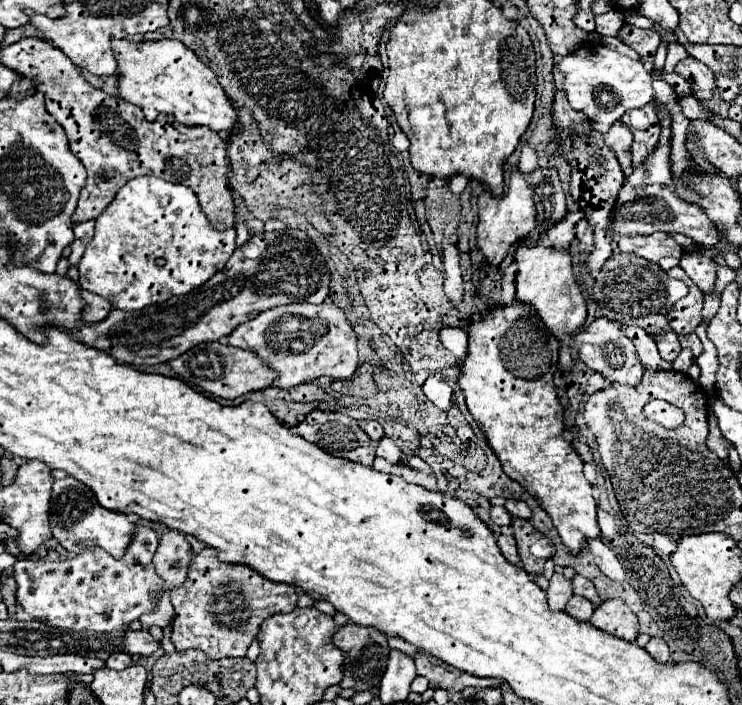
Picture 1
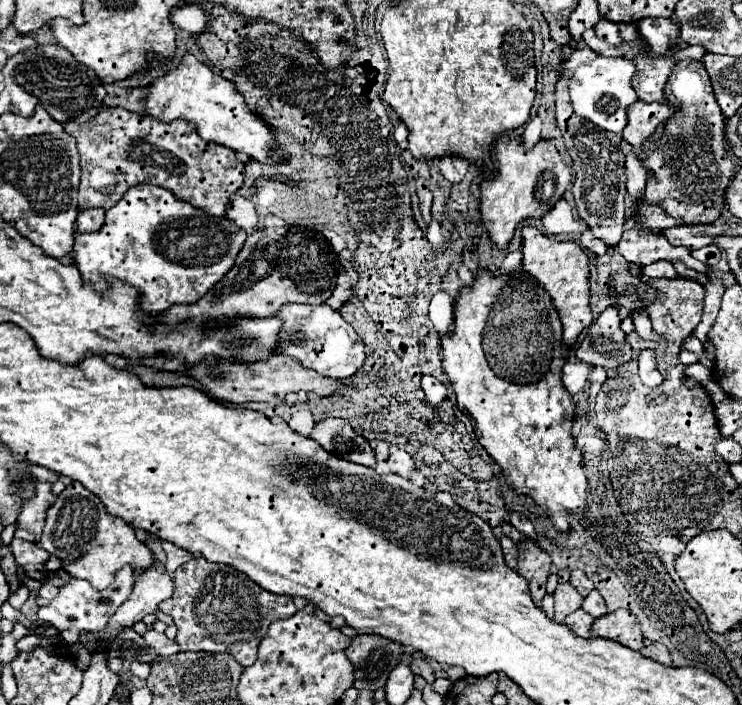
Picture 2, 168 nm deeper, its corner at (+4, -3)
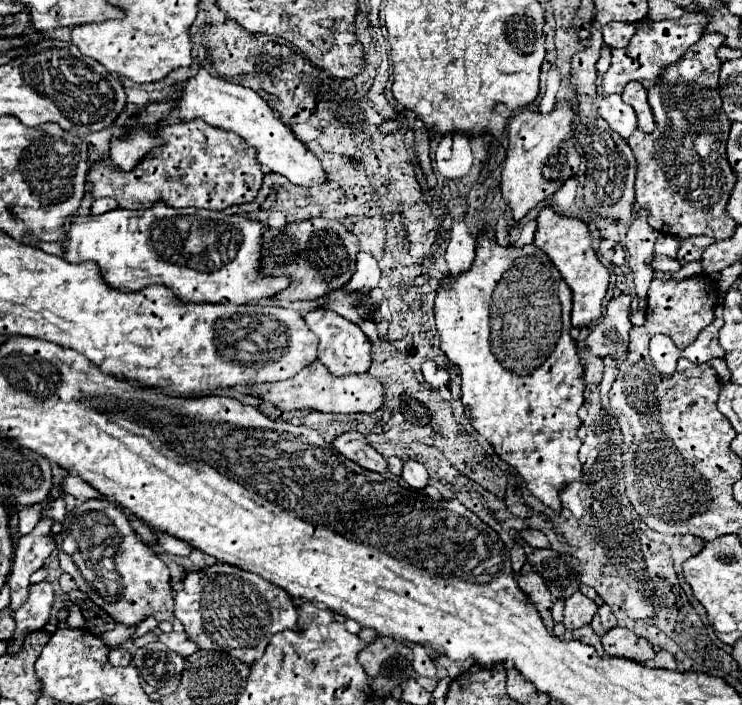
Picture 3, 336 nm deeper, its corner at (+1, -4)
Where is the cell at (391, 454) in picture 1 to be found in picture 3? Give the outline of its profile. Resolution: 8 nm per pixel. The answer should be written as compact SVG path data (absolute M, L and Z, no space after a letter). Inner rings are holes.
M405 460L403 462L403 474L401 478L411 486L411 488L425 488L427 486L427 470L423 464L419 464L417 460Z

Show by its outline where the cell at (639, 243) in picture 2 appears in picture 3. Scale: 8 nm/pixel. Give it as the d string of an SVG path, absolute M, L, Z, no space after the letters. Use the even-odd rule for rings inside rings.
M659 234L657 242L655 242L655 256L675 258L675 256L677 256L677 248L679 248L679 240L677 240L675 236Z

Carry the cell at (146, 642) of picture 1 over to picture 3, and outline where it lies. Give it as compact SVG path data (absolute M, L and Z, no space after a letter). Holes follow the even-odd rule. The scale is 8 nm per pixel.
M169 632L169 634L161 634L159 642L163 642L167 648L171 648L173 652L177 652L179 656L191 656L193 652L197 652L197 644L185 634L185 632Z

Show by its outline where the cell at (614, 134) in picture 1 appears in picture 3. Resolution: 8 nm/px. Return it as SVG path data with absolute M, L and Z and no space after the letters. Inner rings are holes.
M639 208L635 220L629 224L627 230L627 266L633 272L633 282L635 282L635 296L639 302L645 300L649 284L653 280L653 270L647 264L647 258L651 258L653 244L657 240L659 232L649 226L647 222L647 208Z

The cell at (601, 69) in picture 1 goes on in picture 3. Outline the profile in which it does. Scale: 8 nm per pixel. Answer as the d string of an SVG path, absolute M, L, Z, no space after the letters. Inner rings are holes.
M597 94L595 106L599 116L621 136L629 138L637 128L637 116L629 104L621 100L619 94Z

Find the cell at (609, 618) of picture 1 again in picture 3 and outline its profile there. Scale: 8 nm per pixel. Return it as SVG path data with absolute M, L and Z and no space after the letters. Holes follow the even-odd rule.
M621 626L607 630L601 636L601 644L609 656L623 656L637 662L645 662L655 656L651 644L643 636L637 636L633 630Z

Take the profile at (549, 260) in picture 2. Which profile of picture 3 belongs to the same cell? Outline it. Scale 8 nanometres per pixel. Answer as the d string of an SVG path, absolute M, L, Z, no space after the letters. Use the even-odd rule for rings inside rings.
M543 208L537 216L533 246L537 246L549 256L553 266L559 270L559 274L571 288L571 294L573 294L571 324L575 328L585 328L587 324L597 320L601 316L601 306L603 306L603 298L609 284L609 272L595 256L587 224L577 218L561 218L559 214L553 212L553 208Z

